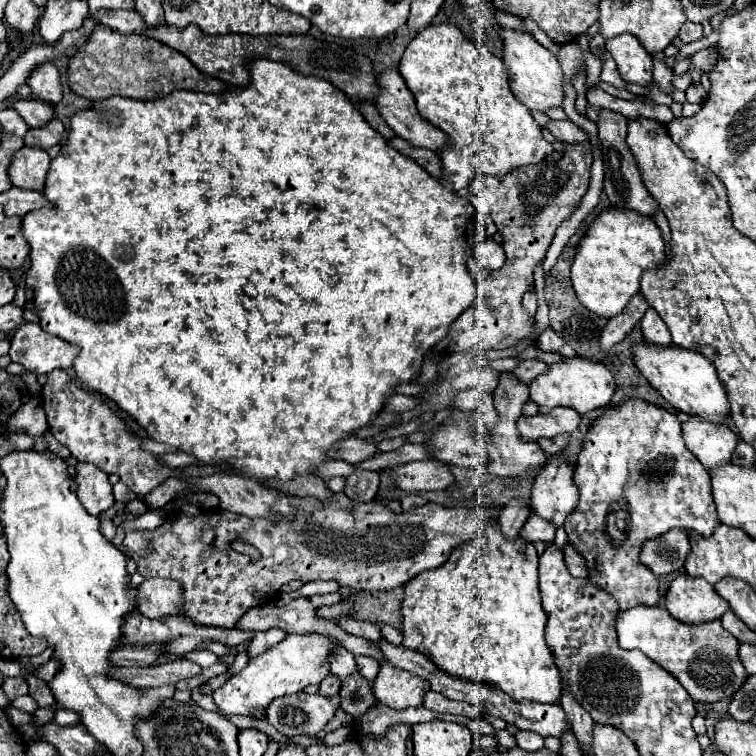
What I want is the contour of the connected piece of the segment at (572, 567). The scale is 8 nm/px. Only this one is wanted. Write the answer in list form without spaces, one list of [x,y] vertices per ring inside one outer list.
[[[566,542],[562,546],[562,552],[564,552],[564,560],[566,560],[566,568],[570,570],[572,576],[578,576],[578,578],[586,578],[588,576],[588,568],[586,568],[586,562],[584,558],[574,550],[574,546],[570,542]]]

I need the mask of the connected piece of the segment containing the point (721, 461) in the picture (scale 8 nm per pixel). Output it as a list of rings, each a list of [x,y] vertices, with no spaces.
[[[688,418],[682,430],[688,450],[706,468],[730,464],[732,452],[738,444],[738,436],[726,424],[712,426],[712,422],[700,422],[700,418]]]

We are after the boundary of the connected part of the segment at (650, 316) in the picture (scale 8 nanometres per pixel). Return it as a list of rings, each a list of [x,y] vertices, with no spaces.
[[[654,308],[646,310],[644,318],[640,320],[640,326],[642,326],[642,334],[646,342],[660,344],[660,346],[672,346],[670,332]]]

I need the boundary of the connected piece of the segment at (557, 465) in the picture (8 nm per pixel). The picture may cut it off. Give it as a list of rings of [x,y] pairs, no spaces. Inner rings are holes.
[[[556,454],[548,458],[534,480],[532,510],[556,526],[562,526],[576,504],[578,490],[574,484],[574,460],[564,454]]]

